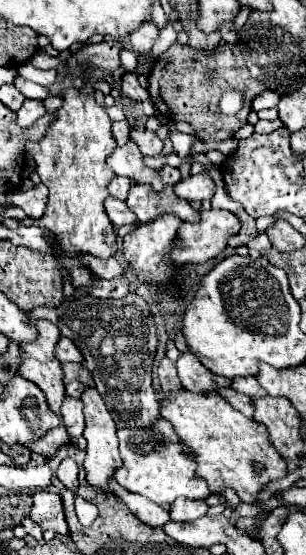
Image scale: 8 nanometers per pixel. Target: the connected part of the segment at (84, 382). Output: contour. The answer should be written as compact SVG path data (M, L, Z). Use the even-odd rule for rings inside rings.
M64 363L64 385L66 385L66 393L72 397L80 397L88 387L96 387L92 373L78 363Z

